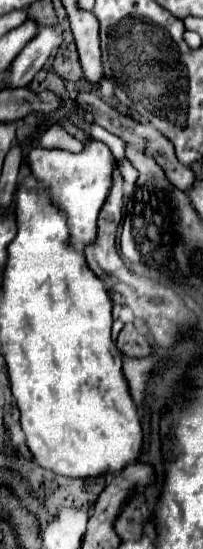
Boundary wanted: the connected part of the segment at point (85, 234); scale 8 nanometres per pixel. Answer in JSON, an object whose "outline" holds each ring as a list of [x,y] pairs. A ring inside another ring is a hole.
{"outline":[[[88,138],[82,152],[64,152],[56,148],[30,148],[26,154],[26,164],[36,178],[36,182],[50,194],[50,202],[66,214],[70,238],[68,244],[76,250],[84,250],[92,242],[96,242],[96,220],[100,214],[100,206],[108,198],[112,188],[112,168],[116,168],[116,158],[110,148],[96,140]]]}

